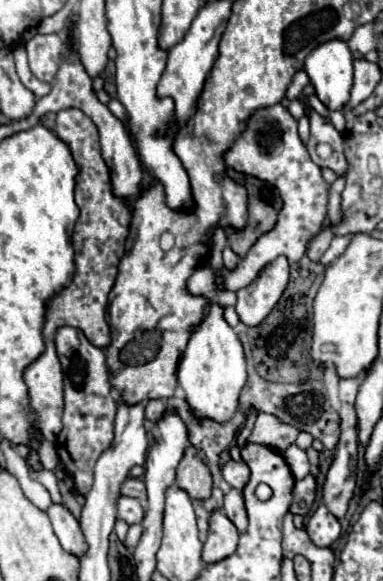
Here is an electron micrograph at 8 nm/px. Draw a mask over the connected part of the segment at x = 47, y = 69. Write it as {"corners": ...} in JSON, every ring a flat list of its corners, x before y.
{"corners":[[34,35,26,43,30,69,40,81,50,83,54,79,62,61,62,47,60,35]]}

